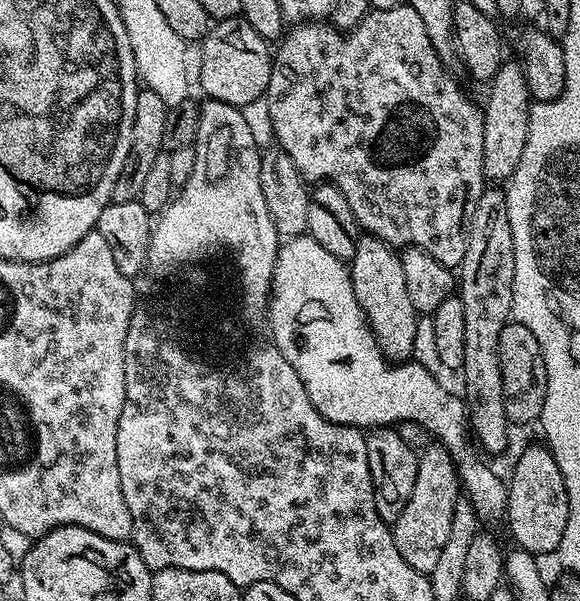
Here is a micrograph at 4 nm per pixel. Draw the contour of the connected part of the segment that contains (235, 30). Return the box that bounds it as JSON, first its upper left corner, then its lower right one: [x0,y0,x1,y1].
[199,16,274,110]

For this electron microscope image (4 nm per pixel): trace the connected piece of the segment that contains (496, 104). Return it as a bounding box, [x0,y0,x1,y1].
[482,62,532,182]

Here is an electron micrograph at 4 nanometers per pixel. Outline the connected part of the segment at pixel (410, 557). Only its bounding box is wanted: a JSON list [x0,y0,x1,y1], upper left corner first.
[391,472,457,574]

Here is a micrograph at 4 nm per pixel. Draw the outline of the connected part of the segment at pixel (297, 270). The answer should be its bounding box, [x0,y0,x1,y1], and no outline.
[266,234,508,522]

